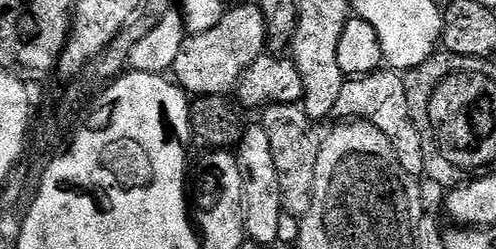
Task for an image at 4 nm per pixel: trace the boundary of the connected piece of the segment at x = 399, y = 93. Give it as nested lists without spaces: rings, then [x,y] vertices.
[[[382,68],[376,70],[373,74],[362,74],[354,77],[352,80],[346,81],[345,87],[341,89],[341,99],[337,101],[337,110],[340,113],[349,115],[350,119],[360,120],[371,123],[375,128],[379,128],[393,142],[393,146],[397,150],[397,155],[401,158],[403,168],[410,174],[420,175],[421,169],[425,166],[425,142],[427,146],[427,134],[417,127],[417,122],[413,119],[413,106],[409,103],[409,90],[405,87],[405,82],[401,78],[402,75],[393,68]]]

